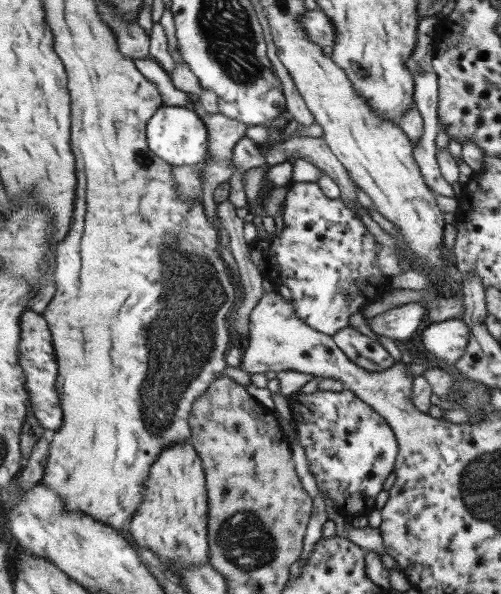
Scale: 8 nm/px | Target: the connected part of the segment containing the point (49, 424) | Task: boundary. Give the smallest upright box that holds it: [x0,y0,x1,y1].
[18,310,64,432]

